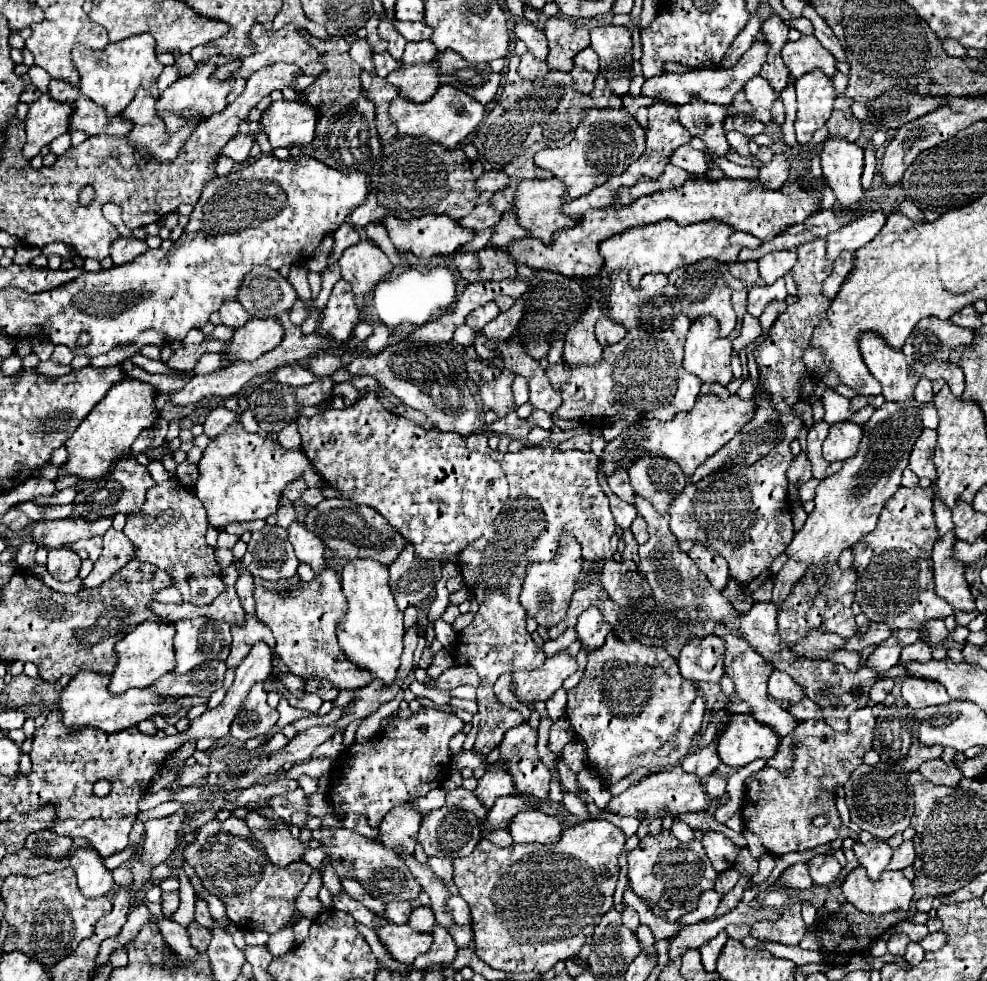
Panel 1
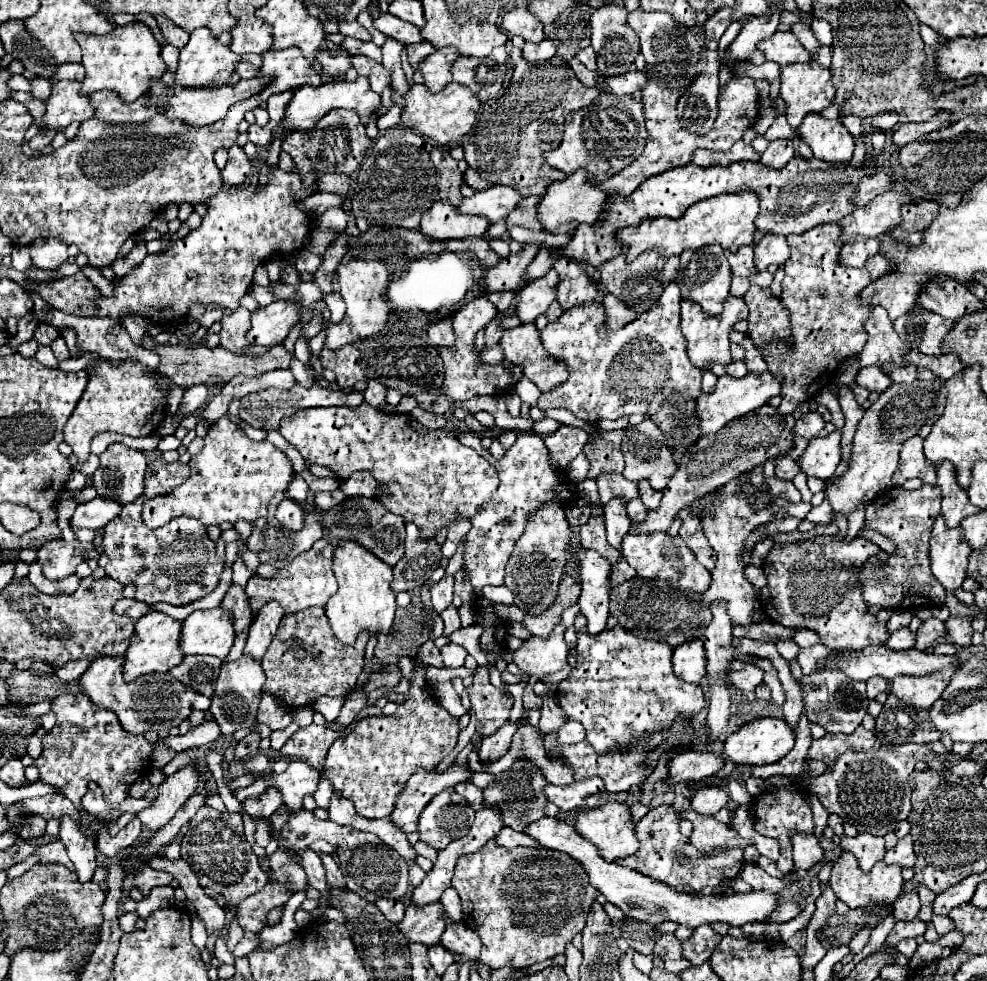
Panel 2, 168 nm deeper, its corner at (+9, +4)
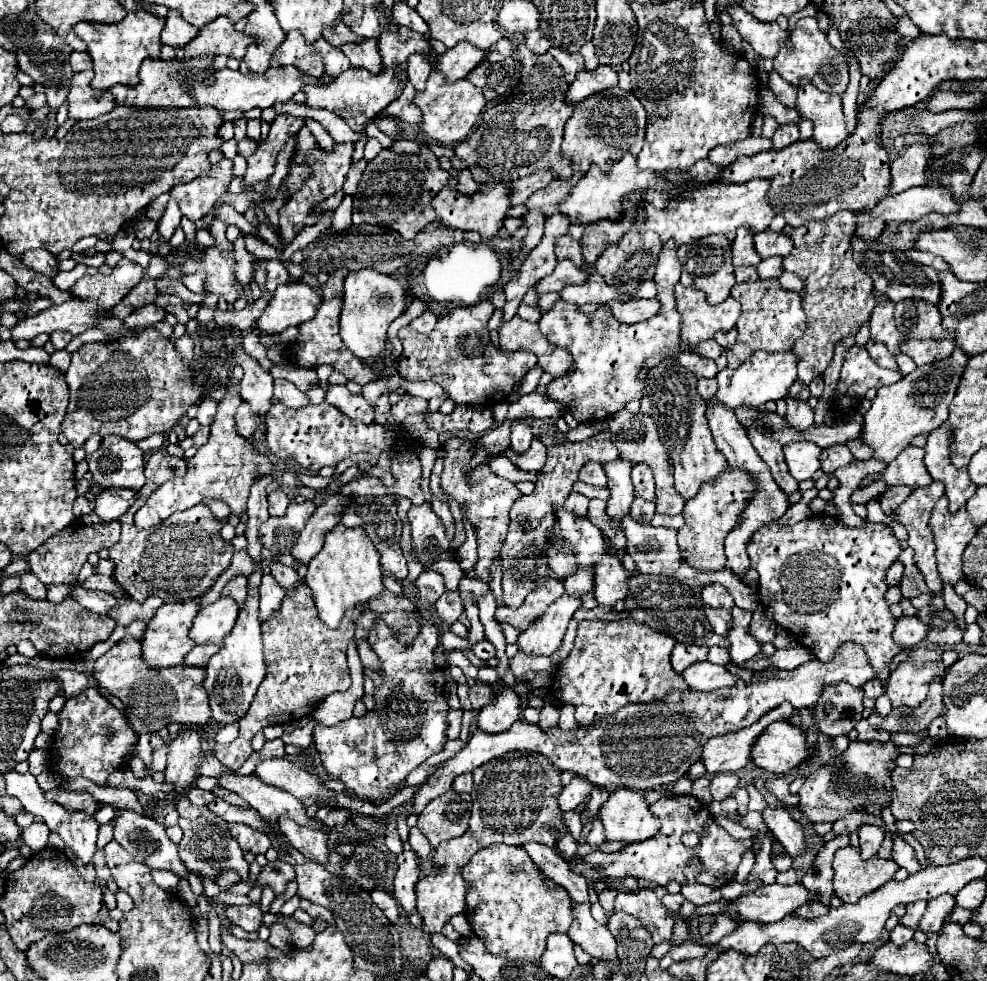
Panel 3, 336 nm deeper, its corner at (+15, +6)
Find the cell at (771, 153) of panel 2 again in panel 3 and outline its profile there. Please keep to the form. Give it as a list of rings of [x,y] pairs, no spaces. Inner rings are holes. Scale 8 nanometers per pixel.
[[[785,124],[779,126],[775,136],[773,136],[773,150],[783,150],[799,140],[799,128],[795,124]]]

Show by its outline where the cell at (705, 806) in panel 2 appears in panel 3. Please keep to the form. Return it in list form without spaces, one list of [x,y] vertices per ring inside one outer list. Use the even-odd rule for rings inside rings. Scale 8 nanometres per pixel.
[[[717,774],[711,780],[711,796],[713,796],[713,800],[723,802],[727,796],[733,794],[737,784],[739,784],[739,778],[735,774]]]

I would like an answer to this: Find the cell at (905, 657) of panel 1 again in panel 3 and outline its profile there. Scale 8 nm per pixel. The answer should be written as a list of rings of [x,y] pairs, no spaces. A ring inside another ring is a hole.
[[[949,620],[945,624],[945,628],[931,626],[923,640],[927,644],[937,644],[937,646],[955,646],[957,642],[961,642],[961,638],[963,638],[963,630],[959,626],[955,626],[955,622]]]

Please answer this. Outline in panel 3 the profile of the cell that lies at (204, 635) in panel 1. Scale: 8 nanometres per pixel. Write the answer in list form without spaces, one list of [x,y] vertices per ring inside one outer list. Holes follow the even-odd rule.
[[[219,598],[199,610],[189,628],[189,638],[197,644],[215,644],[223,648],[223,640],[233,630],[237,614],[239,608],[231,598]]]

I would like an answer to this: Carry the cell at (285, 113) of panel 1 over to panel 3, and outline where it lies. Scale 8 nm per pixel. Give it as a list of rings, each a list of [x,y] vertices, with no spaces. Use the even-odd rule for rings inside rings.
[[[401,28],[397,34],[391,32],[383,32],[383,38],[379,38],[379,52],[383,56],[383,72],[373,76],[367,70],[361,68],[349,68],[347,72],[339,74],[337,78],[333,78],[329,84],[325,86],[317,86],[317,84],[307,84],[303,86],[303,94],[307,96],[307,102],[311,108],[325,108],[331,110],[333,114],[341,116],[347,120],[347,124],[355,130],[355,132],[363,132],[367,122],[379,114],[389,102],[393,102],[393,98],[397,98],[397,94],[401,94],[403,84],[407,82],[407,74],[405,74],[405,62],[411,54],[415,52],[425,52],[429,54],[429,60],[435,62],[435,54],[431,54],[429,44],[423,40],[421,34],[413,32],[413,30],[405,30]]]

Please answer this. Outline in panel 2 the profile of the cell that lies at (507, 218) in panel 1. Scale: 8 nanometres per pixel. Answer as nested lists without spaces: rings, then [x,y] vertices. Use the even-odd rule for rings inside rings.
[[[529,196],[527,200],[523,200],[509,216],[507,216],[507,226],[525,226],[529,230],[537,230],[541,232],[541,224],[539,224],[539,218],[535,216],[535,204],[539,202],[541,198],[539,196]]]

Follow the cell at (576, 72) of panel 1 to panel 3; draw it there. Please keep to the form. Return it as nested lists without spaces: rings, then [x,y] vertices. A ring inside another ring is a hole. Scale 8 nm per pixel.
[[[551,48],[549,52],[551,52],[551,54],[555,56],[555,60],[563,66],[565,78],[567,78],[567,82],[571,84],[571,82],[575,80],[575,74],[583,70],[583,58],[581,58],[581,54],[569,54],[569,52],[563,52],[563,50],[557,50],[557,48]]]

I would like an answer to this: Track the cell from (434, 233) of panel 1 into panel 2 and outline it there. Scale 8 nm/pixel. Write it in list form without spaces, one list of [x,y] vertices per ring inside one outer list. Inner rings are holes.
[[[447,200],[435,202],[431,210],[423,214],[421,232],[435,240],[451,240],[451,238],[479,238],[491,222],[485,216],[467,216],[461,214],[453,204]]]

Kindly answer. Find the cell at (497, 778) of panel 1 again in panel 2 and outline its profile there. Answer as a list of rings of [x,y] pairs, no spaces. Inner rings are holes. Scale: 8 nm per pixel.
[[[507,722],[507,724],[503,724],[503,728],[499,728],[499,732],[493,732],[491,736],[483,736],[483,744],[479,748],[479,756],[483,760],[497,760],[499,756],[507,754],[515,730],[517,730],[517,724],[515,722]]]

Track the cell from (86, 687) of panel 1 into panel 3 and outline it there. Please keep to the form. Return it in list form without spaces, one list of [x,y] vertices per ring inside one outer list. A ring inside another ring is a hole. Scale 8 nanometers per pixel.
[[[125,636],[103,654],[93,668],[97,688],[107,690],[111,696],[121,700],[127,722],[137,734],[151,734],[167,728],[171,722],[181,724],[205,724],[211,718],[209,700],[203,688],[205,670],[195,670],[183,662],[173,668],[149,668],[143,666],[139,654],[139,640]]]

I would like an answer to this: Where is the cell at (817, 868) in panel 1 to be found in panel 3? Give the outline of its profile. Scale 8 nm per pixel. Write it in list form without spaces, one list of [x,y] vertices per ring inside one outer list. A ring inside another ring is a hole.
[[[767,806],[763,810],[763,820],[773,832],[773,836],[783,844],[787,856],[793,860],[807,852],[807,838],[803,826],[783,808],[779,806]]]

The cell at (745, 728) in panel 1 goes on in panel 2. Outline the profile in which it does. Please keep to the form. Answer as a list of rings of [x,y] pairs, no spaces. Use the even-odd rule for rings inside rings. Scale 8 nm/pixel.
[[[759,718],[741,726],[725,742],[723,756],[735,764],[775,764],[793,750],[795,732],[785,720]]]

